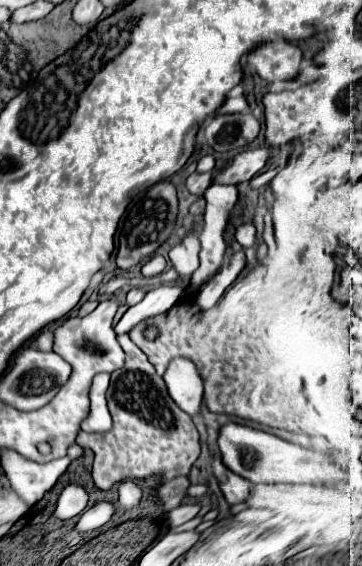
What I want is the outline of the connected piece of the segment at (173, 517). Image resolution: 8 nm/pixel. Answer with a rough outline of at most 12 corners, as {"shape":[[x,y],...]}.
{"shape":[[198,503],[180,505],[168,513],[174,527],[190,521],[198,511]]}

